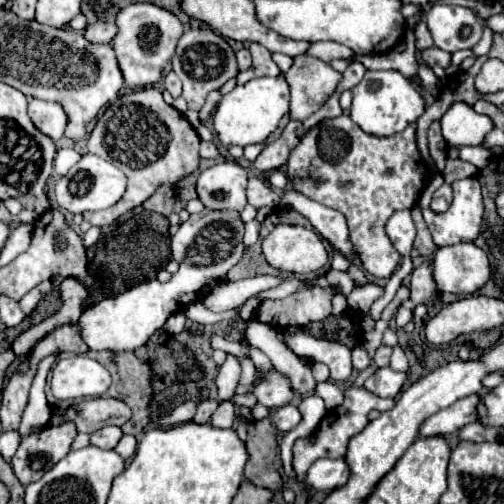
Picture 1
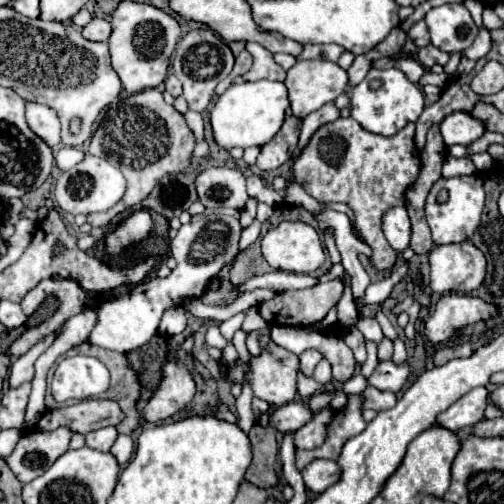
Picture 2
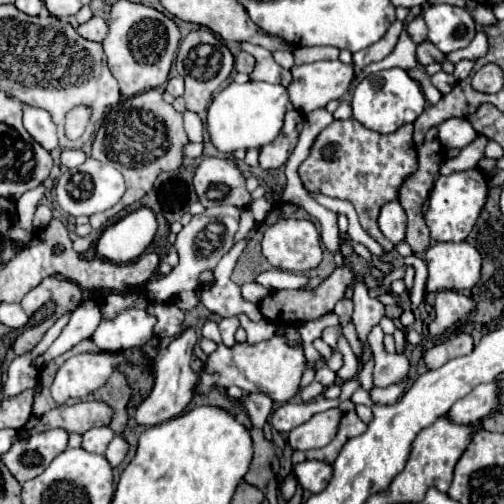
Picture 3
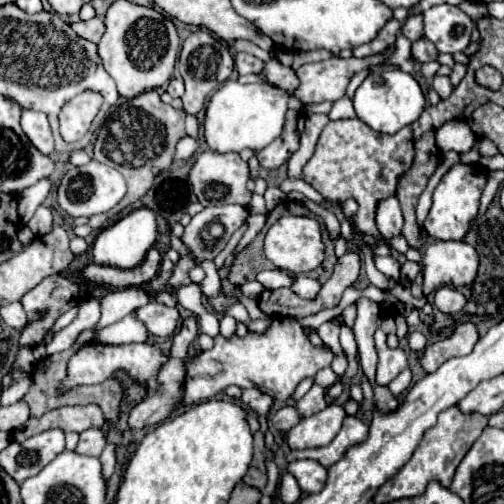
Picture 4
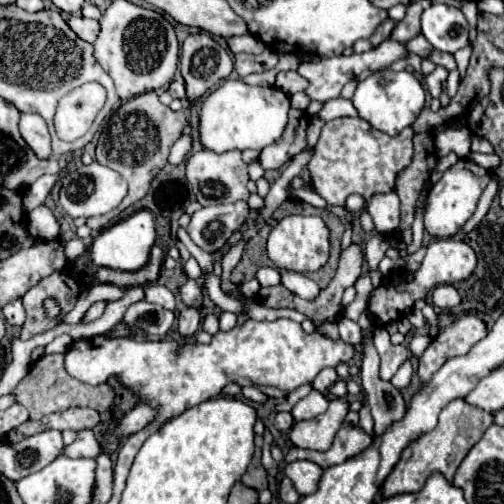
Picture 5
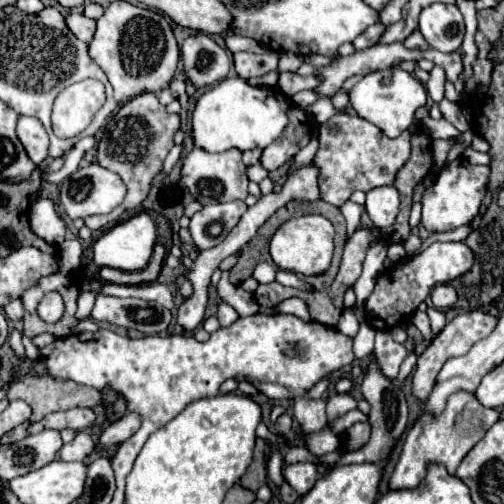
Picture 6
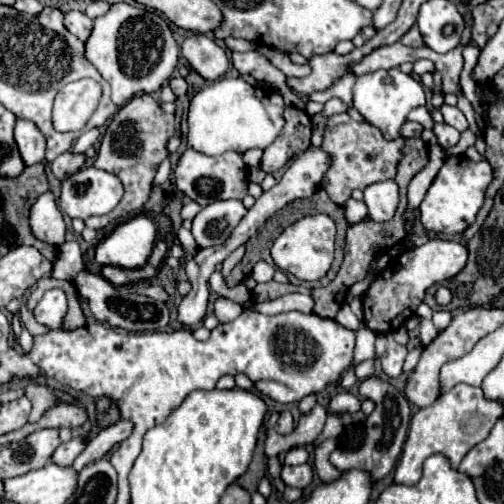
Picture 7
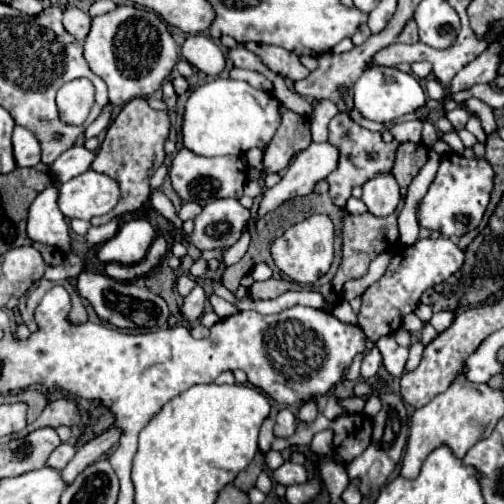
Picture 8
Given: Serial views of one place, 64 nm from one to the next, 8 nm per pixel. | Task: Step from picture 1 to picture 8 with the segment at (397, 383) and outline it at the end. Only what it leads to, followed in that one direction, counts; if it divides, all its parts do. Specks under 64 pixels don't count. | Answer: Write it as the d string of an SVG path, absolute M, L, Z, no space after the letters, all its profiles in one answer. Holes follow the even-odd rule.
M382 336L376 346L382 352L382 360L386 370L392 376L402 376L404 374L404 364L408 360L408 348L402 348L400 344L396 344L394 336Z

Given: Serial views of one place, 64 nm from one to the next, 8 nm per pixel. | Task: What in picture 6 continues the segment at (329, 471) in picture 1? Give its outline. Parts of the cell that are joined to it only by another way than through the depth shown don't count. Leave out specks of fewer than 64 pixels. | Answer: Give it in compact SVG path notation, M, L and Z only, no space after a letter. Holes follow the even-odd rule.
M302 462L302 464L292 464L284 468L284 478L286 482L300 494L304 496L314 482L318 480L318 472L316 472L316 464L312 462Z

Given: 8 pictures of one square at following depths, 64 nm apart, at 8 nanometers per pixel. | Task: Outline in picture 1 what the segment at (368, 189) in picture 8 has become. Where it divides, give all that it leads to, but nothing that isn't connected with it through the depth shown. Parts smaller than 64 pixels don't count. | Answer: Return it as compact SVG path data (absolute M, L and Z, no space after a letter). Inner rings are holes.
M396 210L390 216L390 220L386 222L386 234L388 234L392 246L402 256L410 256L412 242L416 236L416 228L414 228L414 222L410 218L410 210Z

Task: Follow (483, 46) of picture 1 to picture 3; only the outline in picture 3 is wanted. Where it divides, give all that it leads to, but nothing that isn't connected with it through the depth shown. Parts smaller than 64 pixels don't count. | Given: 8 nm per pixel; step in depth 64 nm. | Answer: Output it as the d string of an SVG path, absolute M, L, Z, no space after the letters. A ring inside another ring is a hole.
M479 31L467 47L458 50L458 52L450 52L449 54L446 54L446 60L452 62L452 64L456 64L456 62L459 62L462 59L475 61L484 56L487 51L487 36L483 31Z

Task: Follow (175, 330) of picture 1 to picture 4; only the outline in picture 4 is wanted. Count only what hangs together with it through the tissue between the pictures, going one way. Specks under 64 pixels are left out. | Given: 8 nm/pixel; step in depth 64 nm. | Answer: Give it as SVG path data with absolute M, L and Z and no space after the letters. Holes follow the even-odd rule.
M146 304L138 310L134 310L134 316L144 322L144 326L148 328L148 332L152 336L160 336L166 338L174 332L176 324L178 324L178 316L176 316L176 308L168 308L162 304Z

